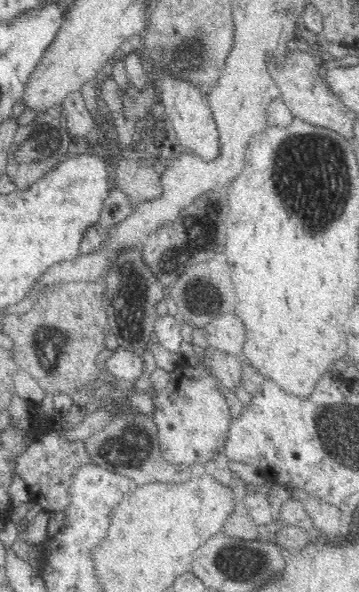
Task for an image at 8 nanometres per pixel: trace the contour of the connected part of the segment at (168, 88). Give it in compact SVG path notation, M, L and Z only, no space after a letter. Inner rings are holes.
M160 72L158 85L162 90L159 99L160 112L165 121L171 123L175 130L176 137L180 141L180 149L194 152L206 161L216 160L220 156L220 133L213 112L199 90L200 84L184 82L184 80L178 80L174 76L168 76L168 72Z

